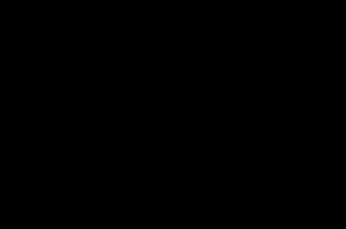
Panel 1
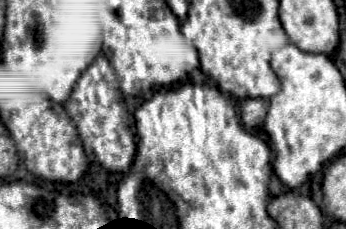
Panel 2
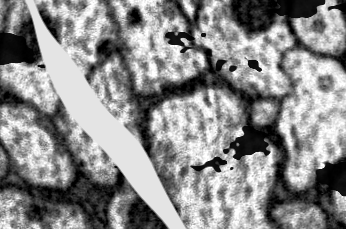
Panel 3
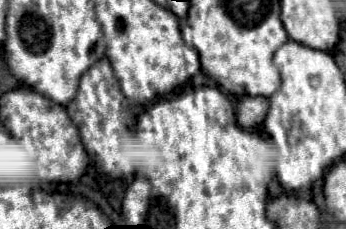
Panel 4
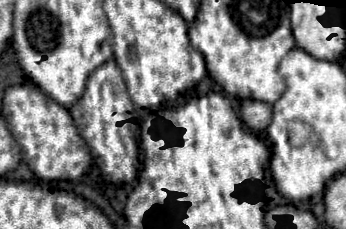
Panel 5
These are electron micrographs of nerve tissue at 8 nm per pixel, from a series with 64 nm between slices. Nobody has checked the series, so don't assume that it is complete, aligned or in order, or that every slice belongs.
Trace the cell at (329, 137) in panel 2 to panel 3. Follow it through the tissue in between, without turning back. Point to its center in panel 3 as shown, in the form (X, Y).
(321, 123)

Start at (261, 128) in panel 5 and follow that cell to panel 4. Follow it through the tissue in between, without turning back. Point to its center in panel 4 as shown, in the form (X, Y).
(253, 111)

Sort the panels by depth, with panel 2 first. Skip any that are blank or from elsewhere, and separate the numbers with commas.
2, 3, 4, 5

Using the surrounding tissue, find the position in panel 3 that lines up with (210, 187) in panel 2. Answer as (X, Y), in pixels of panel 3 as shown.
(211, 192)

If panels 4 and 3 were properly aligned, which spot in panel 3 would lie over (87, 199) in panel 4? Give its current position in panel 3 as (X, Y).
(76, 208)

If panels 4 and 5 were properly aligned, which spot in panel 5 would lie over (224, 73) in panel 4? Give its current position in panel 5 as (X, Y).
(229, 78)

